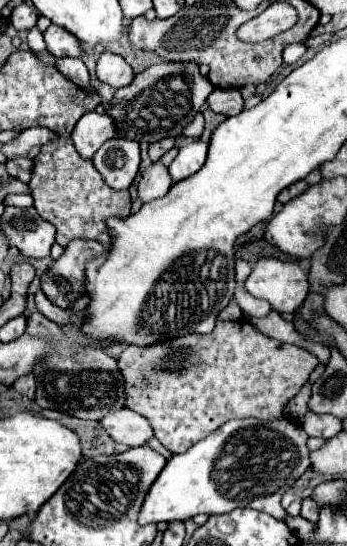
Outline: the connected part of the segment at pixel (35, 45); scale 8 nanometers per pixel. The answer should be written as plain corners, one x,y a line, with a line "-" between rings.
31,28
29,30
29,36
27,36
27,42
29,42
29,48
33,52
43,52
45,50
45,42
43,42
43,36
37,28

